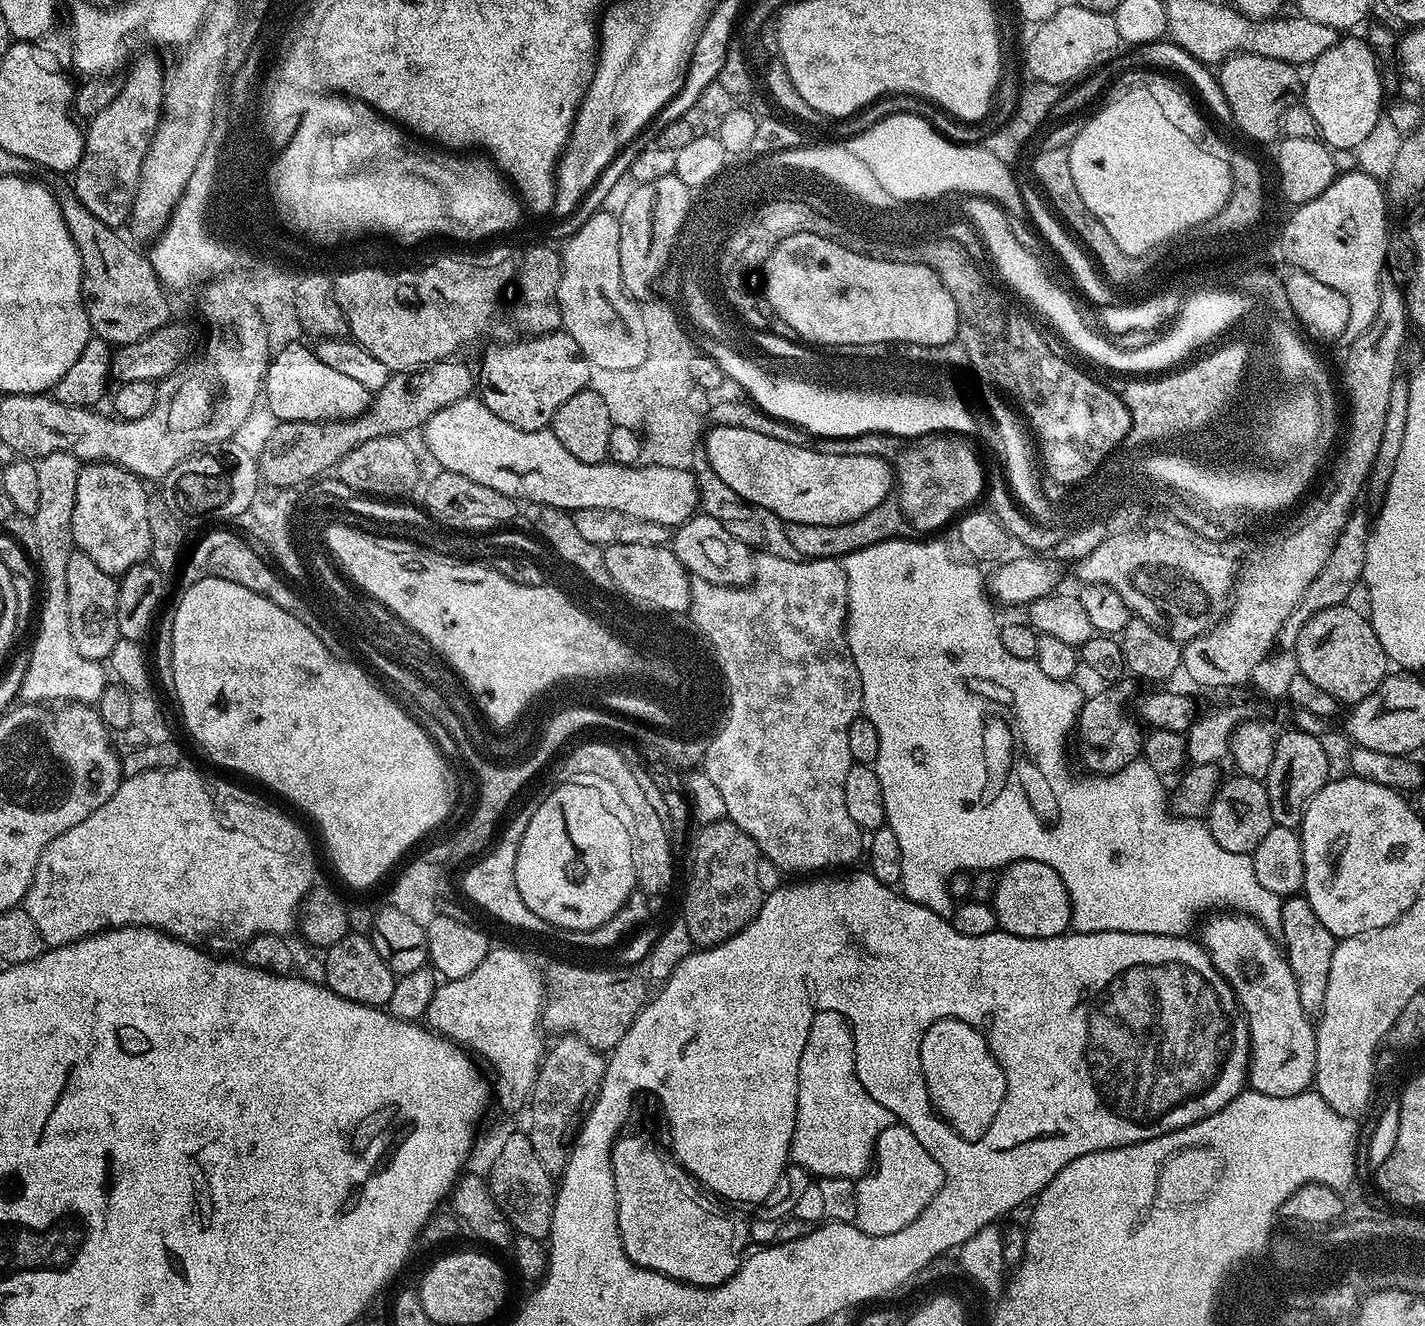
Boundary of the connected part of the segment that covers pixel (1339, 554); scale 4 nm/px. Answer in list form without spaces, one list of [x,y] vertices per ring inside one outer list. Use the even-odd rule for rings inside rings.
[[[1360,510],[1353,511],[1349,516],[1346,526],[1340,532],[1338,542],[1326,562],[1326,566],[1314,578],[1314,582],[1308,587],[1308,593],[1304,599],[1296,605],[1295,610],[1290,614],[1290,618],[1284,623],[1284,631],[1280,633],[1278,640],[1282,645],[1295,645],[1296,636],[1300,633],[1301,626],[1307,622],[1316,612],[1326,610],[1335,604],[1345,603],[1347,595],[1352,587],[1361,583],[1364,575],[1363,562],[1366,559],[1366,546],[1368,545],[1368,533],[1370,531],[1370,520],[1360,513]]]

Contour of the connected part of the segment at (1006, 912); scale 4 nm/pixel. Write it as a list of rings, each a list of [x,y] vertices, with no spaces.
[[[1013,860],[999,873],[990,903],[996,910],[997,925],[1003,931],[1022,938],[1041,940],[1063,936],[1072,923],[1072,900],[1062,878],[1058,878],[1046,862]]]

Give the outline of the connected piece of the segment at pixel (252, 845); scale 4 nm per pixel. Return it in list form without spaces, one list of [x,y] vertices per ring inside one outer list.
[[[181,766],[167,768],[164,772],[143,772],[137,776],[121,779],[118,790],[90,818],[78,822],[78,826],[70,826],[66,834],[58,834],[46,850],[38,858],[38,866],[34,870],[32,885],[25,896],[23,909],[30,914],[34,926],[38,926],[38,934],[42,934],[45,945],[48,948],[61,948],[63,944],[72,944],[87,936],[93,936],[96,932],[106,932],[110,928],[156,928],[159,932],[166,932],[169,936],[184,940],[188,944],[197,946],[207,945],[213,953],[232,954],[235,950],[243,949],[250,938],[258,934],[274,934],[275,936],[287,937],[291,928],[295,929],[298,924],[298,913],[301,911],[305,896],[313,887],[314,881],[304,872],[301,864],[295,864],[275,856],[273,852],[267,852],[260,848],[256,840],[248,840],[248,836],[236,836],[236,832],[224,832],[216,820],[212,820],[212,808],[208,808],[208,796],[210,788],[204,785],[204,780],[192,768]]]

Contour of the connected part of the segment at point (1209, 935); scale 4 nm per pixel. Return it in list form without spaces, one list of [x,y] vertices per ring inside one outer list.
[[[1224,910],[1219,914],[1212,914],[1212,917],[1205,922],[1200,928],[1199,943],[1202,945],[1205,952],[1212,959],[1212,964],[1224,976],[1224,980],[1232,987],[1232,995],[1235,1003],[1240,1003],[1242,1011],[1248,1015],[1246,1027],[1248,1029],[1248,1075],[1246,1077],[1246,1084],[1251,1091],[1261,1092],[1267,1096],[1274,1098],[1290,1098],[1294,1094],[1302,1094],[1309,1091],[1313,1087],[1316,1078],[1316,1030],[1313,1021],[1308,1021],[1310,1016],[1309,1009],[1302,1006],[1302,998],[1298,998],[1298,984],[1294,982],[1294,974],[1288,965],[1288,957],[1282,951],[1281,945],[1275,944],[1273,933],[1268,932],[1265,928],[1256,921],[1255,918],[1247,914],[1233,914],[1231,911]]]

